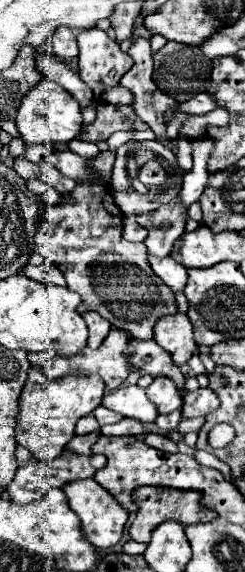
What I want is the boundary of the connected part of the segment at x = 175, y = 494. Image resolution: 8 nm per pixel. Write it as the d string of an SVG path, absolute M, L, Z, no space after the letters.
M141 486L135 492L135 504L139 506L137 516L129 528L129 536L137 542L149 542L151 530L165 522L165 520L177 520L183 526L197 524L197 522L209 522L217 518L217 514L205 506L201 506L201 494L197 490L177 490L177 488L157 488L157 486Z

